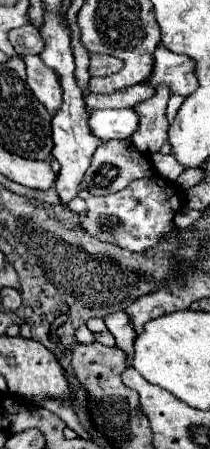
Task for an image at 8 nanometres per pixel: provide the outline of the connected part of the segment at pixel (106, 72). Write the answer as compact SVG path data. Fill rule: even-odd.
M90 54L90 76L110 76L118 70L122 70L124 62L118 60L118 58L112 58L112 56L106 56L106 54Z

